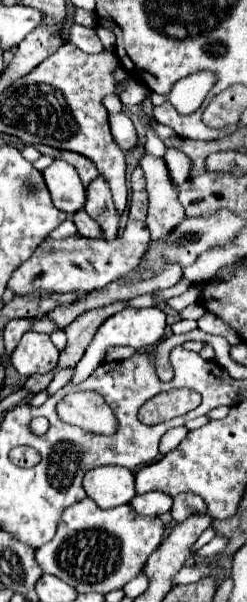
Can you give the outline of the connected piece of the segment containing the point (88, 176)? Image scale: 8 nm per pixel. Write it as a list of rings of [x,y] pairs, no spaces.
[[[62,151],[62,158],[57,156],[59,159],[64,159],[64,161],[68,161],[70,165],[74,165],[76,167],[76,171],[80,173],[80,179],[82,179],[82,183],[84,183],[84,187],[88,187],[96,177],[98,177],[98,171],[96,171],[96,167],[90,163],[90,159],[84,159],[82,155],[78,155],[78,153],[72,153],[72,151]]]

